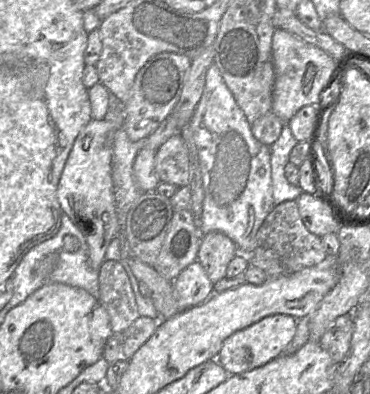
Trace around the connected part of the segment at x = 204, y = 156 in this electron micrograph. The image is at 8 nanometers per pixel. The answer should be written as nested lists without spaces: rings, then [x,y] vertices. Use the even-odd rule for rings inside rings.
[[[214,63],[207,70],[202,96],[190,125],[204,189],[199,232],[201,235],[212,231],[224,233],[236,244],[240,253],[249,256],[257,248],[259,228],[275,206],[270,146],[253,136],[251,125]]]

